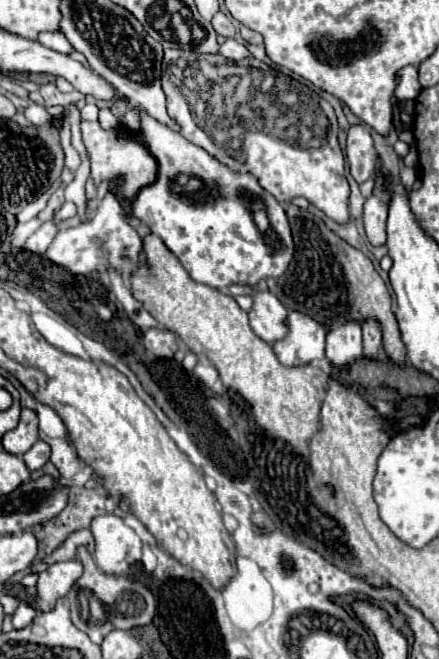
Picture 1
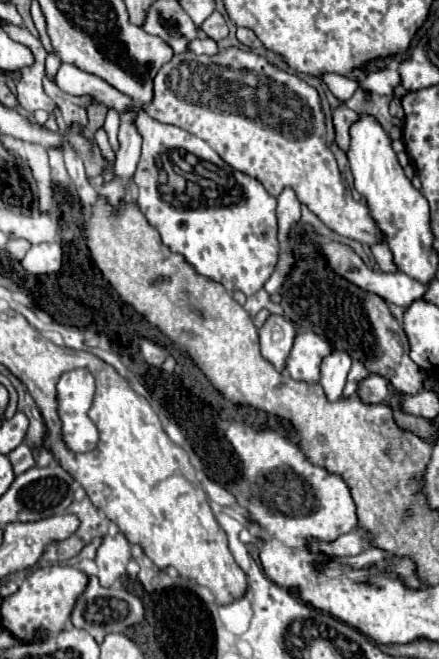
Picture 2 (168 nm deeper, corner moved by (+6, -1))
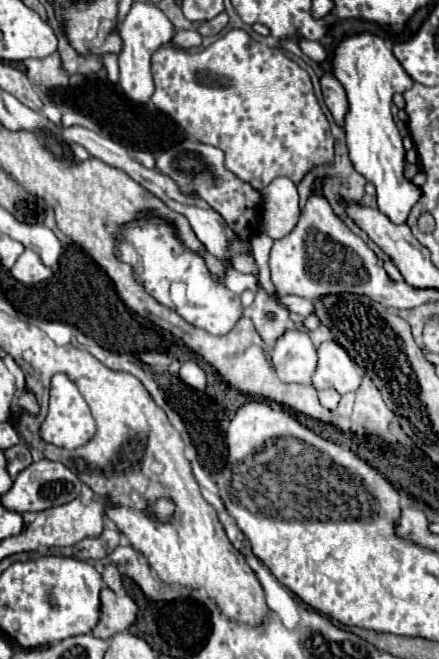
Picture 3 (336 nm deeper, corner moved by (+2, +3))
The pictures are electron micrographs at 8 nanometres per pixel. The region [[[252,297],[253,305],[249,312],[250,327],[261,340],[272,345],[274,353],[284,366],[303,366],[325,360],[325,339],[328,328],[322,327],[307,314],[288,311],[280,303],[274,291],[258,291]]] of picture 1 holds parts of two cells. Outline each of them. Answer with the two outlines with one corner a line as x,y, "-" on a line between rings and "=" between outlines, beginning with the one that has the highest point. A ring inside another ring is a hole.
258,291
252,297
253,305
249,312
252,331
270,345
283,340
289,331
288,309
280,303
274,291
=
289,311
287,324
287,336
272,345
284,366
303,366
325,360
328,328
322,327
311,316
295,311

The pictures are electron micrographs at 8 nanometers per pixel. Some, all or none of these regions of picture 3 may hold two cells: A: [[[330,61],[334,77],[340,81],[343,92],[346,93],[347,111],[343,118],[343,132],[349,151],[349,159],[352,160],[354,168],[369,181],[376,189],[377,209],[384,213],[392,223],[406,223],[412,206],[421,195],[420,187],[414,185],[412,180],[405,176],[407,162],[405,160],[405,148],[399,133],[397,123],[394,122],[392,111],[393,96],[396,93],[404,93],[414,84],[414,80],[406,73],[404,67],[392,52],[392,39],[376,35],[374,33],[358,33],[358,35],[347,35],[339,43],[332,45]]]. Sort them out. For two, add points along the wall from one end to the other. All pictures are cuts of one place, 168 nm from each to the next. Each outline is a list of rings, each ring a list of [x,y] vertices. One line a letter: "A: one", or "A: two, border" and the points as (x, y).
A: one

